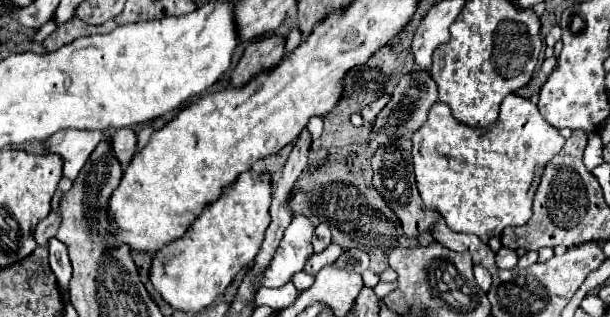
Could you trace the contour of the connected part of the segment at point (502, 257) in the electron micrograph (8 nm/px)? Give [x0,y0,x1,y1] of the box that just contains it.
[495,248,517,270]

